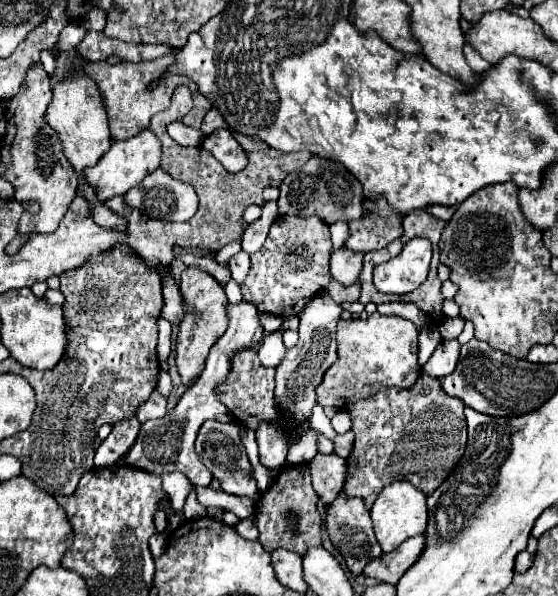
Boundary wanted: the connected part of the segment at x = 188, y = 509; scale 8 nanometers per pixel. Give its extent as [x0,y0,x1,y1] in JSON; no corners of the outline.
[185,489,207,519]

